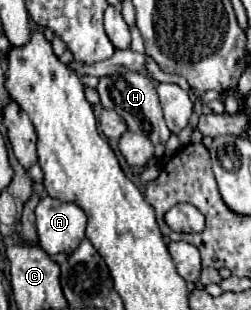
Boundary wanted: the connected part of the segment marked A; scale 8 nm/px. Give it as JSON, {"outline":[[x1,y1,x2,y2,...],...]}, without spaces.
{"outline":[[50,196,40,198,36,206,36,230,38,230,38,244,52,256,58,252,72,254,76,246,84,240,86,230,86,214,72,202,60,202]]}

